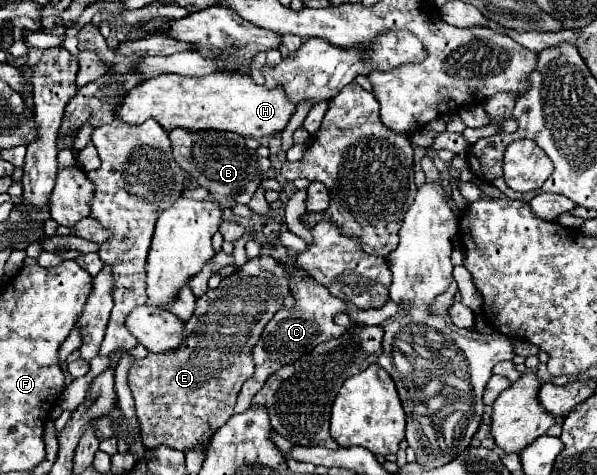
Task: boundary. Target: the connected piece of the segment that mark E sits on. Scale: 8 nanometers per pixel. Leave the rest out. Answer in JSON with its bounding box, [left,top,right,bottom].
[128,245,292,453]

